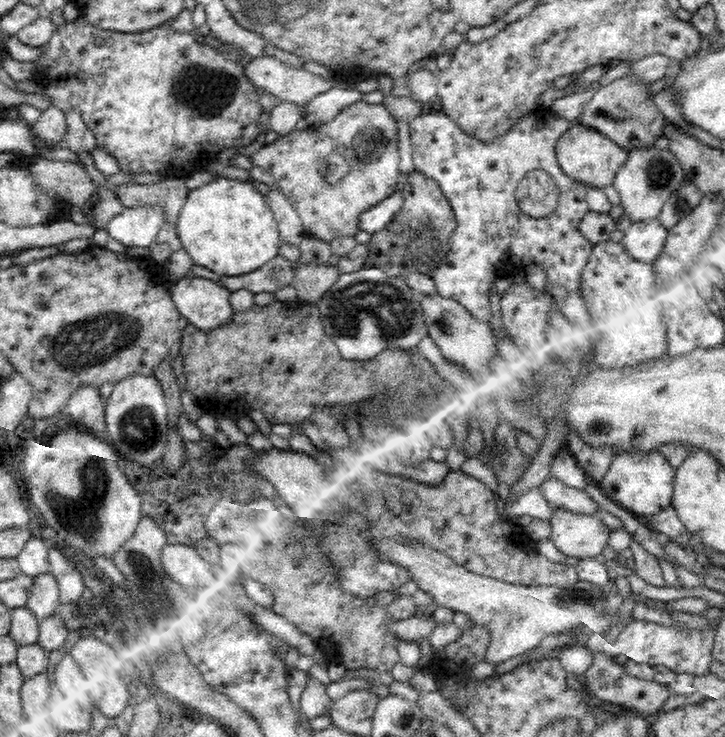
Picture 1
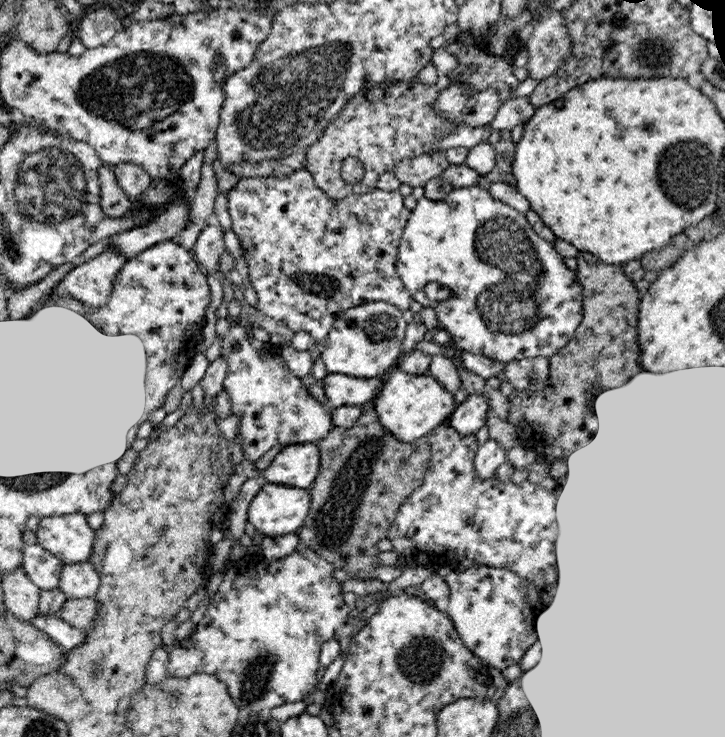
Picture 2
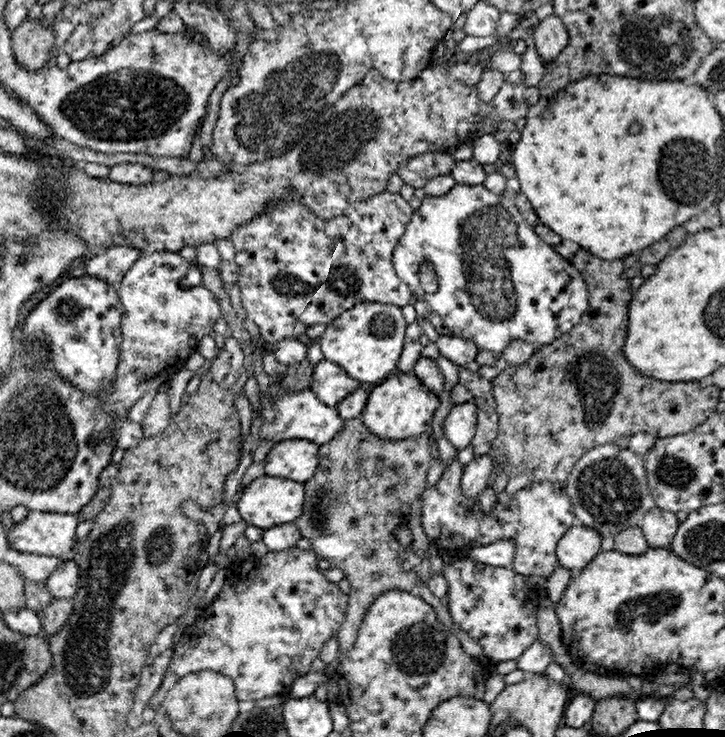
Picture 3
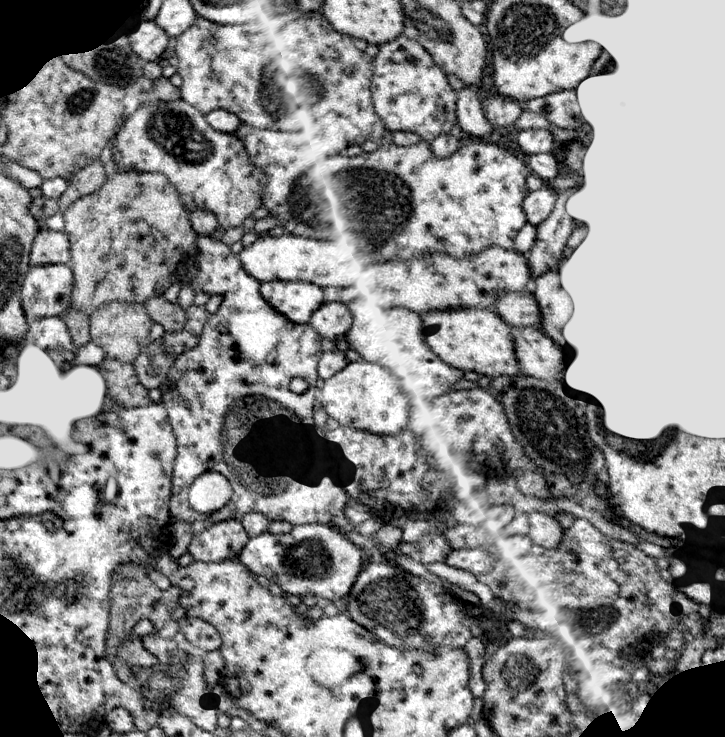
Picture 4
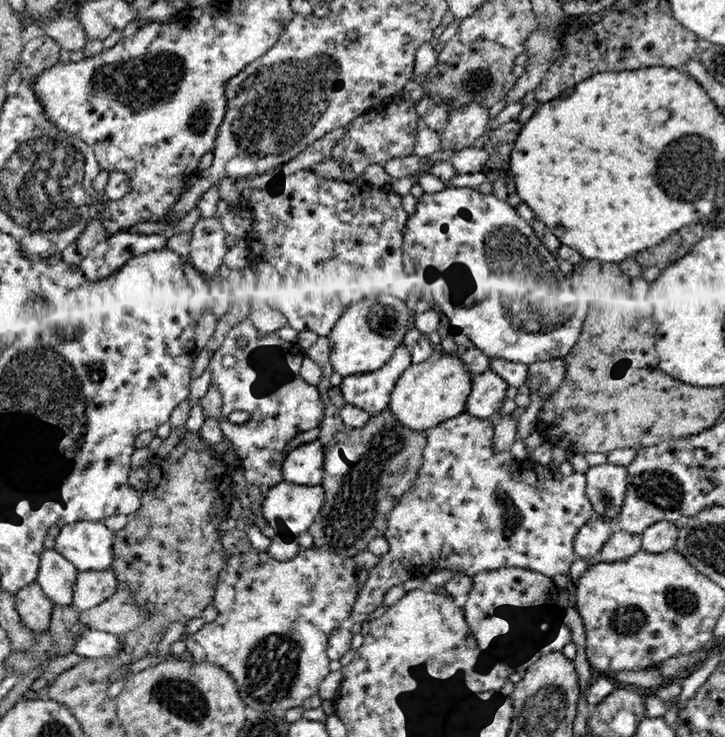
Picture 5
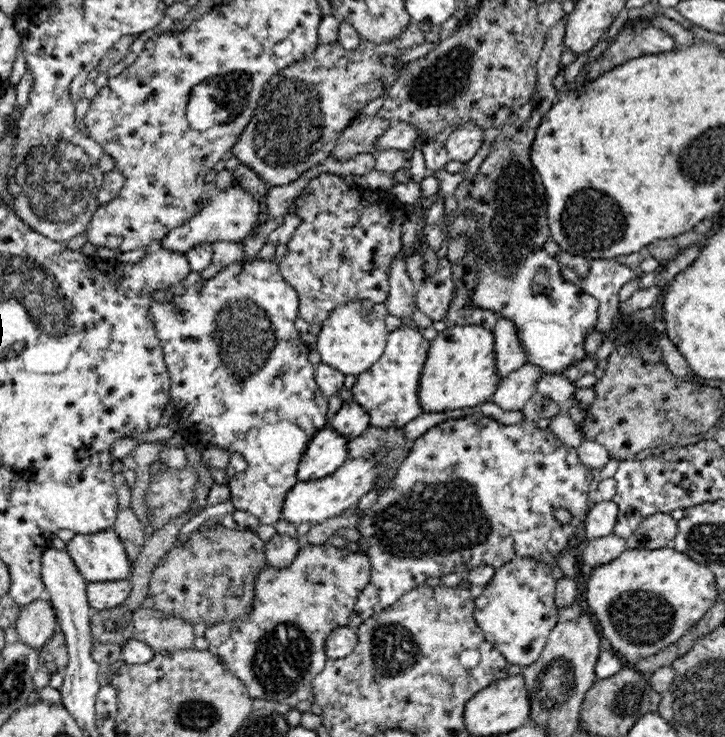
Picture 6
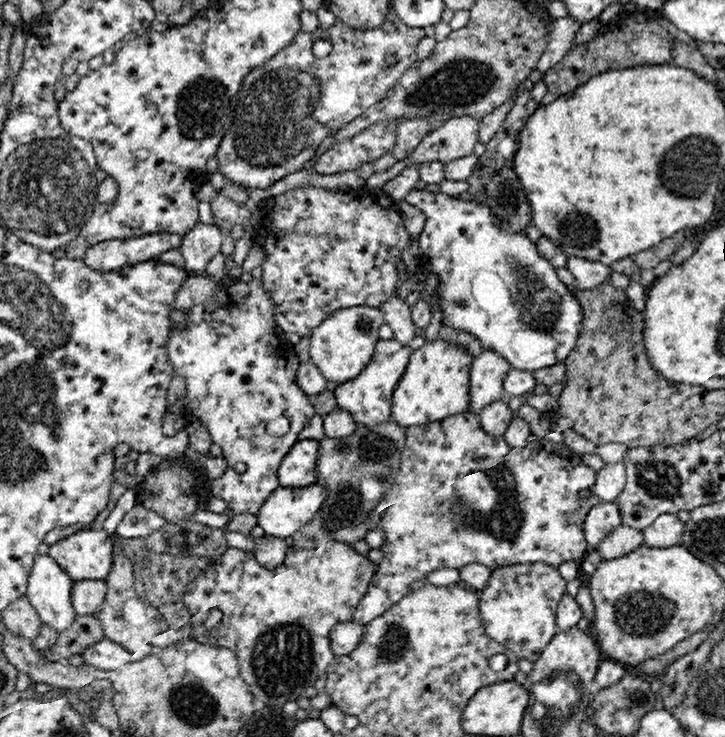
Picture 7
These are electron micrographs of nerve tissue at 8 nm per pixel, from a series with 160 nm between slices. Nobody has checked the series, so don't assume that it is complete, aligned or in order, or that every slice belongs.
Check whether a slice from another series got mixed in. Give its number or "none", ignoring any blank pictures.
1

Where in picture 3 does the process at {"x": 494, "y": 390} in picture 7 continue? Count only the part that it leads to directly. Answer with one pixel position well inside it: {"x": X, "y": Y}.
{"x": 460, "y": 425}

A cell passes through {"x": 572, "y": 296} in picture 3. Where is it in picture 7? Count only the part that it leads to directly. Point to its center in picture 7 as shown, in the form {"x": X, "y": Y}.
{"x": 494, "y": 283}

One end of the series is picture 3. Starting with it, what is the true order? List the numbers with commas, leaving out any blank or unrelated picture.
3, 2, 5, 7, 6, 4

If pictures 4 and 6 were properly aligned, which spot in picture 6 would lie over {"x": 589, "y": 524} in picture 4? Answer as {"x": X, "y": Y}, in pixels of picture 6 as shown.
{"x": 506, "y": 141}

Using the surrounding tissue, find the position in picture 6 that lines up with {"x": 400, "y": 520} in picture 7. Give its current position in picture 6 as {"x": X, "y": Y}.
{"x": 391, "y": 524}

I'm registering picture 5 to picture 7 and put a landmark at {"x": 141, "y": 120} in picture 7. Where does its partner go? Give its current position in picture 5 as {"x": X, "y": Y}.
{"x": 144, "y": 116}

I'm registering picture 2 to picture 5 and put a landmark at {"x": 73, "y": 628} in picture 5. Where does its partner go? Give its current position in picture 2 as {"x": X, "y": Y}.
{"x": 67, "y": 628}

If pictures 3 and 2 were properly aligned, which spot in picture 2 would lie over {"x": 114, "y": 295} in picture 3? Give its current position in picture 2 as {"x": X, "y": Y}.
{"x": 117, "y": 287}

